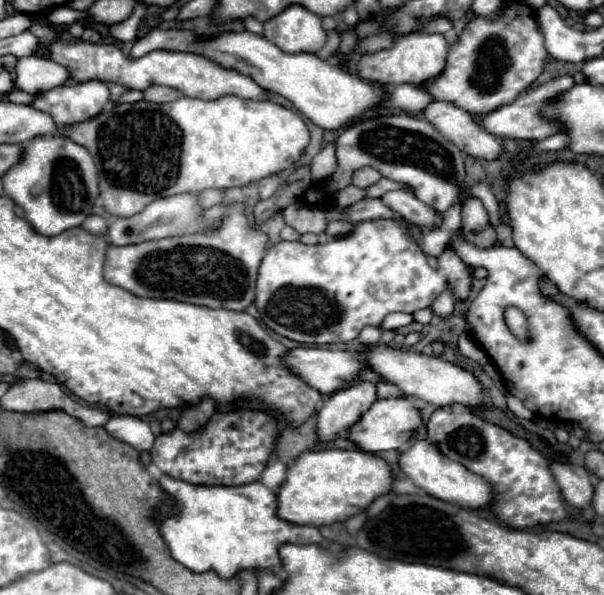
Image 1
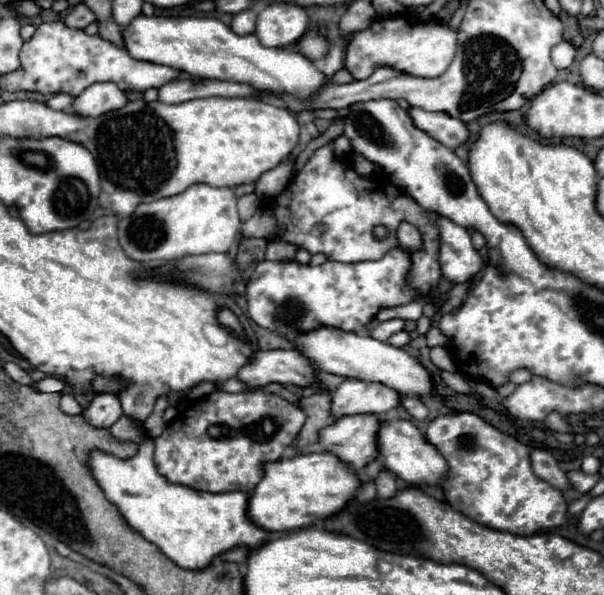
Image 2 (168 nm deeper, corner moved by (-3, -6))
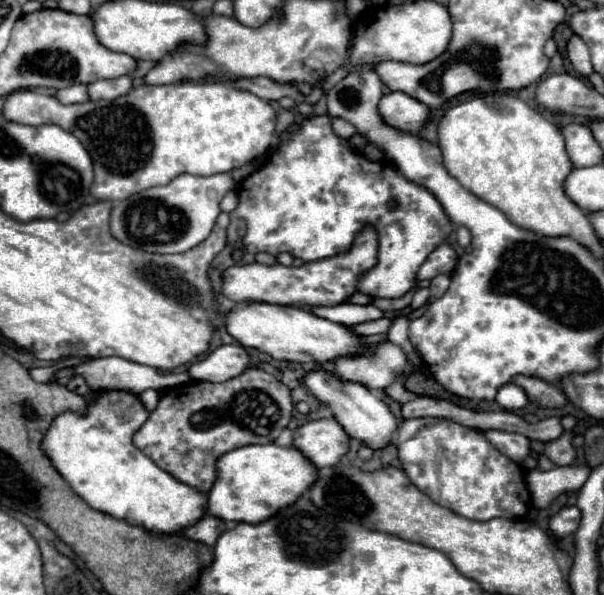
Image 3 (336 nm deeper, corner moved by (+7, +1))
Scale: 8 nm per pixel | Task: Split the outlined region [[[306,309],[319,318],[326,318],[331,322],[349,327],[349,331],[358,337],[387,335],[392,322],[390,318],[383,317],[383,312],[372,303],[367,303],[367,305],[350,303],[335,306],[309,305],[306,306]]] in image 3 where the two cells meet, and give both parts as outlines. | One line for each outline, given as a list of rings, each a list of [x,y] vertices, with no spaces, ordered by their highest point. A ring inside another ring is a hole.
[[[350,303],[336,304],[335,306],[309,305],[306,306],[306,309],[319,318],[326,318],[346,327],[384,318],[383,312],[372,303],[367,303],[367,305]]]
[[[379,318],[379,320],[373,320],[369,322],[361,322],[354,326],[349,326],[349,331],[352,334],[360,336],[371,336],[371,335],[387,335],[389,328],[391,327],[392,320],[390,318]]]

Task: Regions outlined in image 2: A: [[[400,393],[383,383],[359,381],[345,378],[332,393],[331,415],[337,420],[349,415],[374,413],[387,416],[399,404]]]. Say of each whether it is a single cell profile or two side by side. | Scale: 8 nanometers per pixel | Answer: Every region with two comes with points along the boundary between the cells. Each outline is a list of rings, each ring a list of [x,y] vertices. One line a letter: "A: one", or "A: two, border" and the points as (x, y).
A: one

